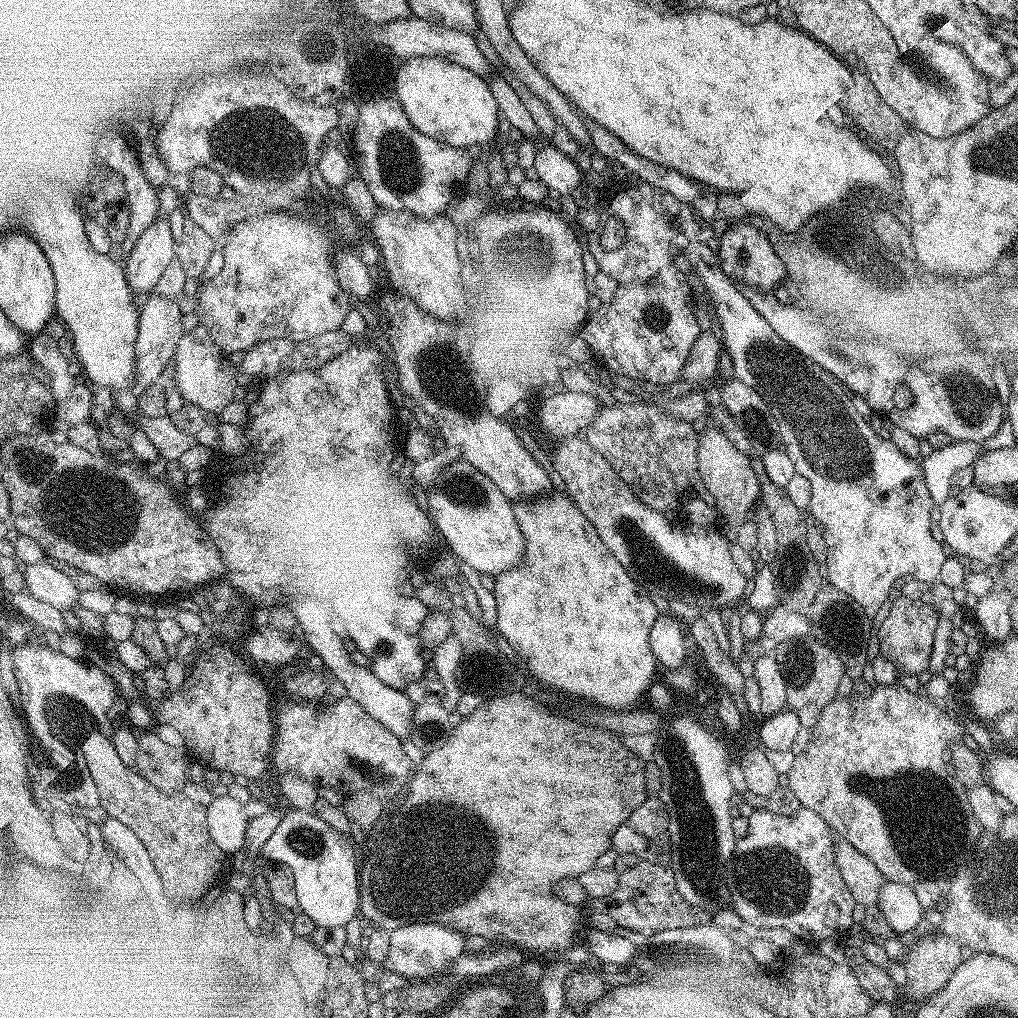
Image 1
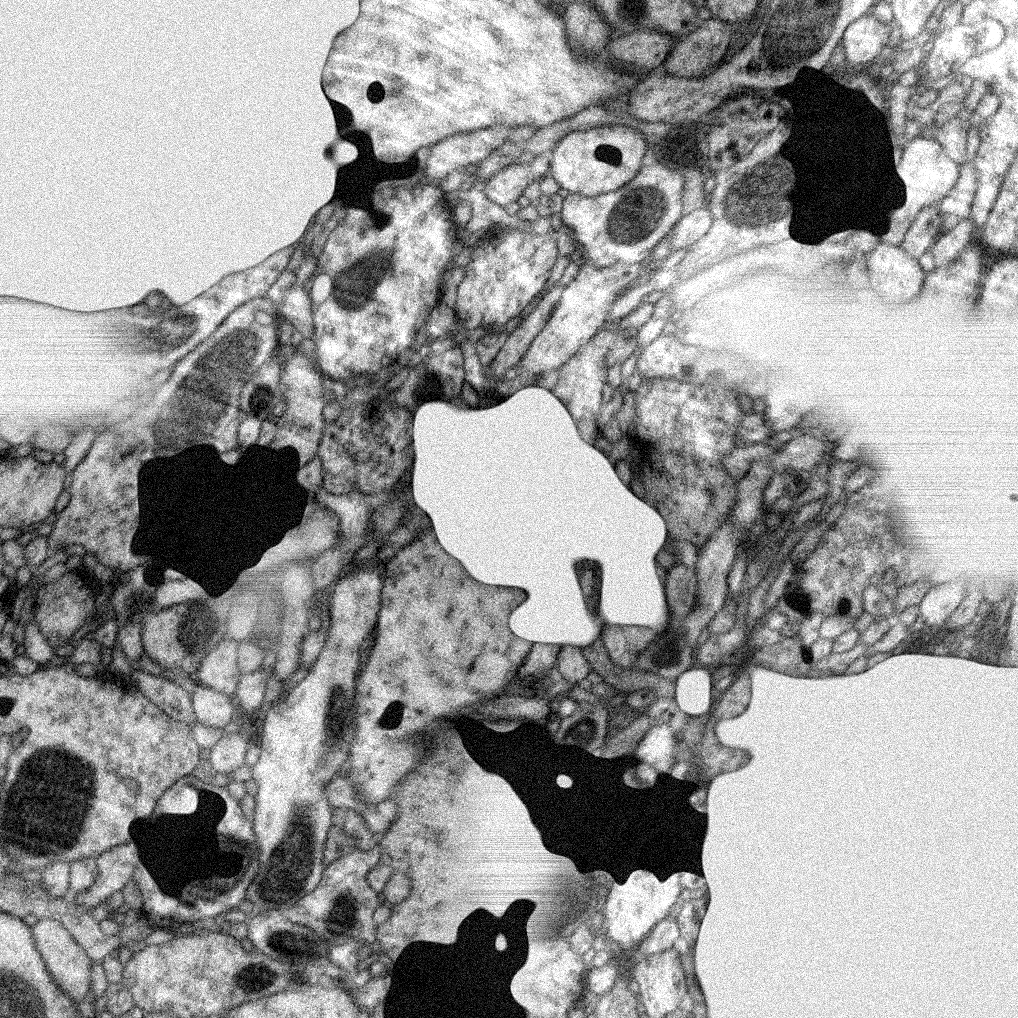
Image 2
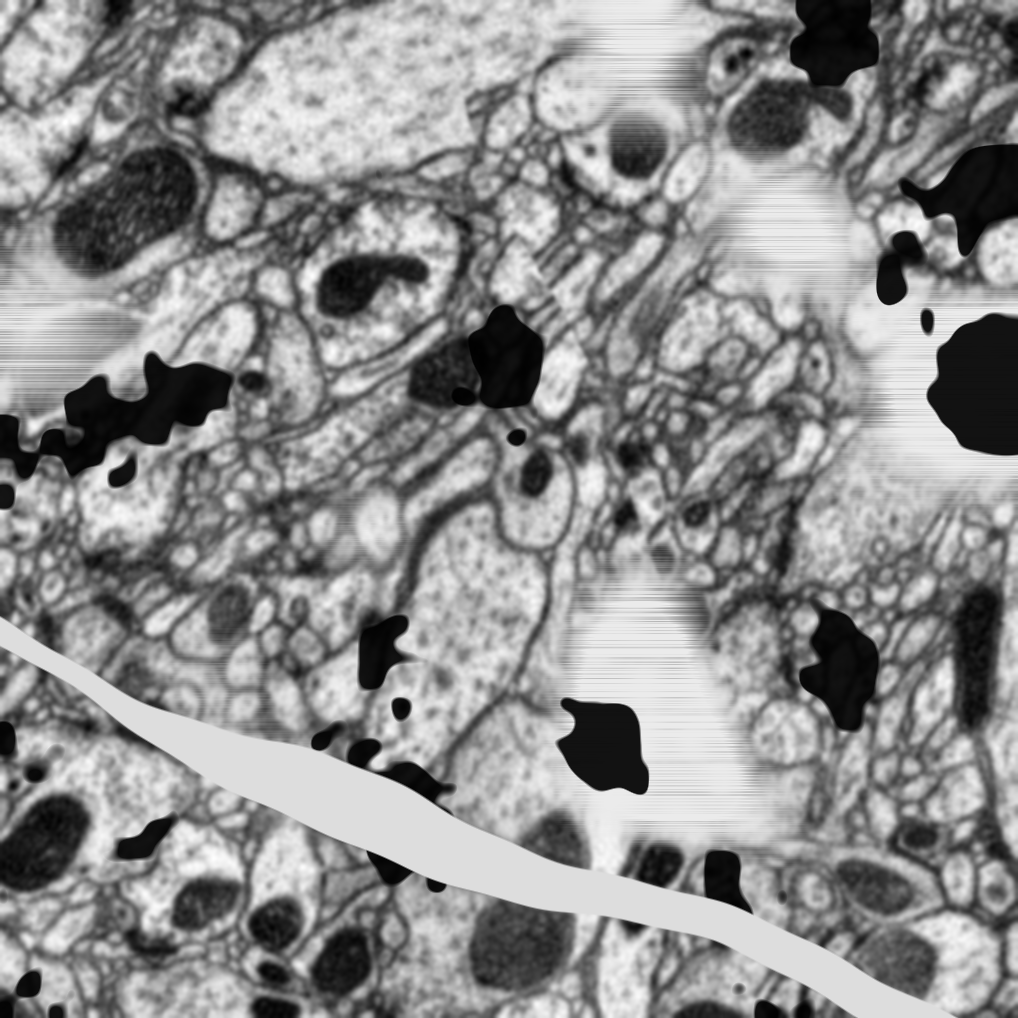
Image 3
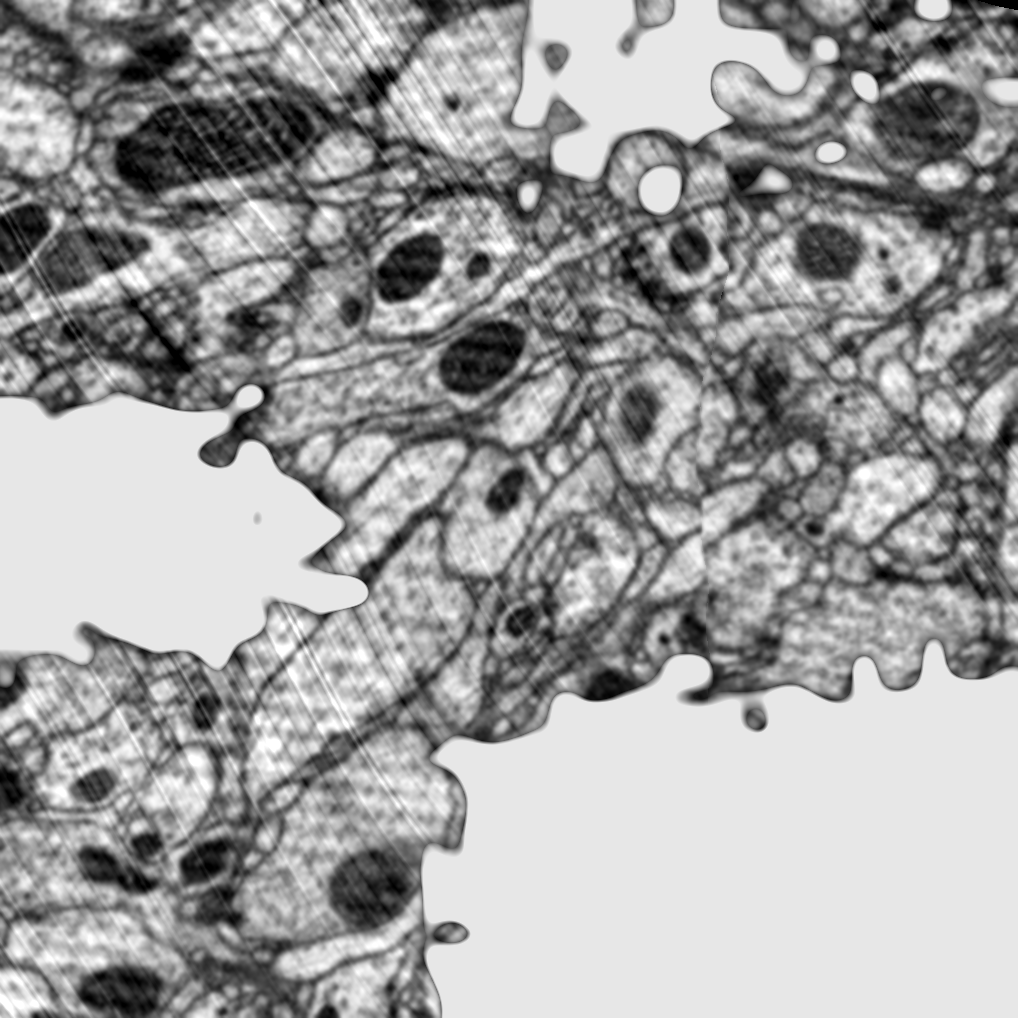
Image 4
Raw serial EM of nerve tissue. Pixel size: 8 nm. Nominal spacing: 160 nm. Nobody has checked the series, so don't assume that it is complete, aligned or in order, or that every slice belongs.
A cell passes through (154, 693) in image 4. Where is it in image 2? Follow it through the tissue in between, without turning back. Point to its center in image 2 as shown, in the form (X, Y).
(232, 752)

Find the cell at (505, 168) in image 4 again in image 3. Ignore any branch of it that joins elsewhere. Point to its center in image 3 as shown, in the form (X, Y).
(442, 169)

